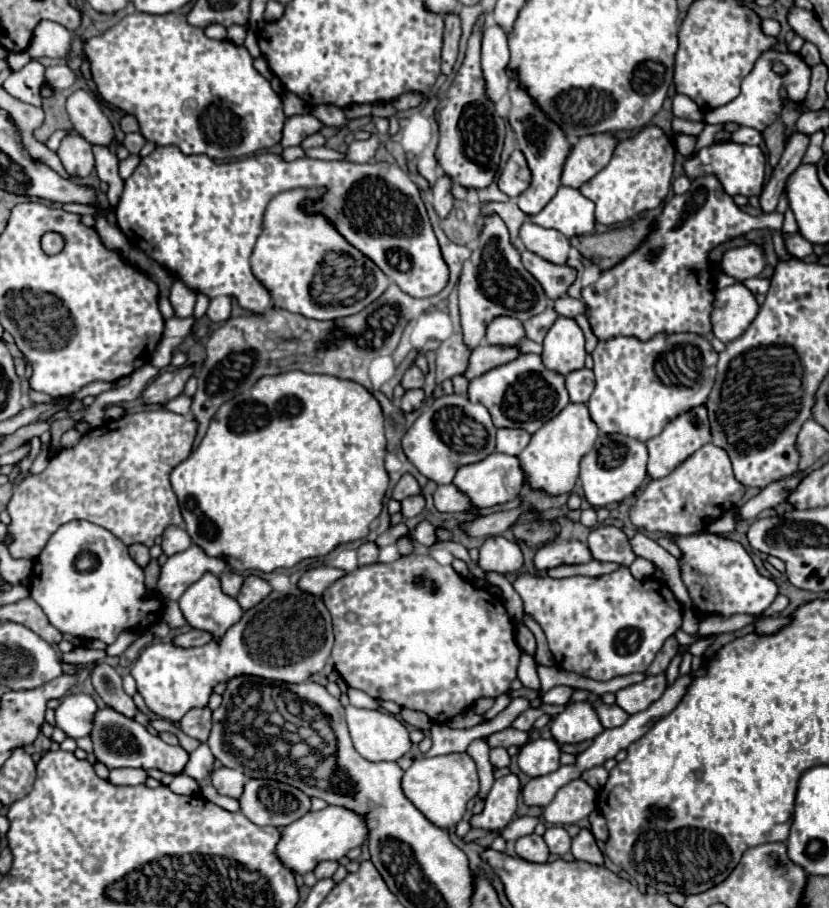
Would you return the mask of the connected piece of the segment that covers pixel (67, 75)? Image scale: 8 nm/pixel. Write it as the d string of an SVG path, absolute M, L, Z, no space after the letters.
M56 65L46 69L46 83L56 91L72 87L74 81L76 81L76 73L68 65Z

